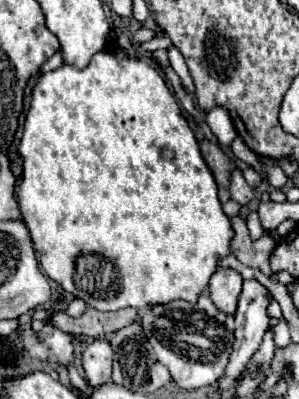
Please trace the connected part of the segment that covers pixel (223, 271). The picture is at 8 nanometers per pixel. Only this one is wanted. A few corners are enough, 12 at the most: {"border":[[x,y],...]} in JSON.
{"border":[[218,268],[208,292],[220,312],[234,316],[242,276]]}

